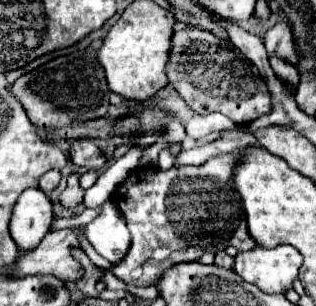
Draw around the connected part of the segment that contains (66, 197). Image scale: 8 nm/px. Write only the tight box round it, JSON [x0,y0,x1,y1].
[59,173,83,207]

